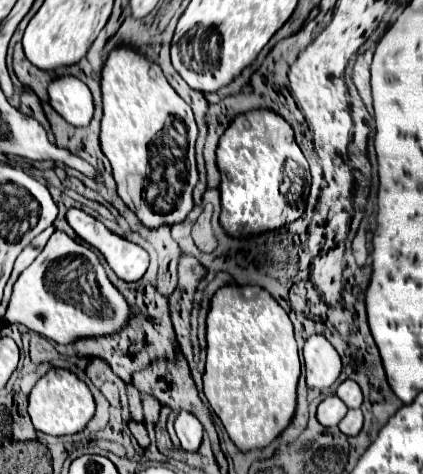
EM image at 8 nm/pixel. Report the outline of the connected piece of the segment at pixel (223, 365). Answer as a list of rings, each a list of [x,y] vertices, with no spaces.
[[[224,286],[220,288],[208,312],[208,356],[204,372],[204,394],[210,408],[224,424],[230,440],[240,452],[260,450],[272,444],[292,422],[296,414],[296,388],[300,378],[298,346],[288,314],[260,286]]]

